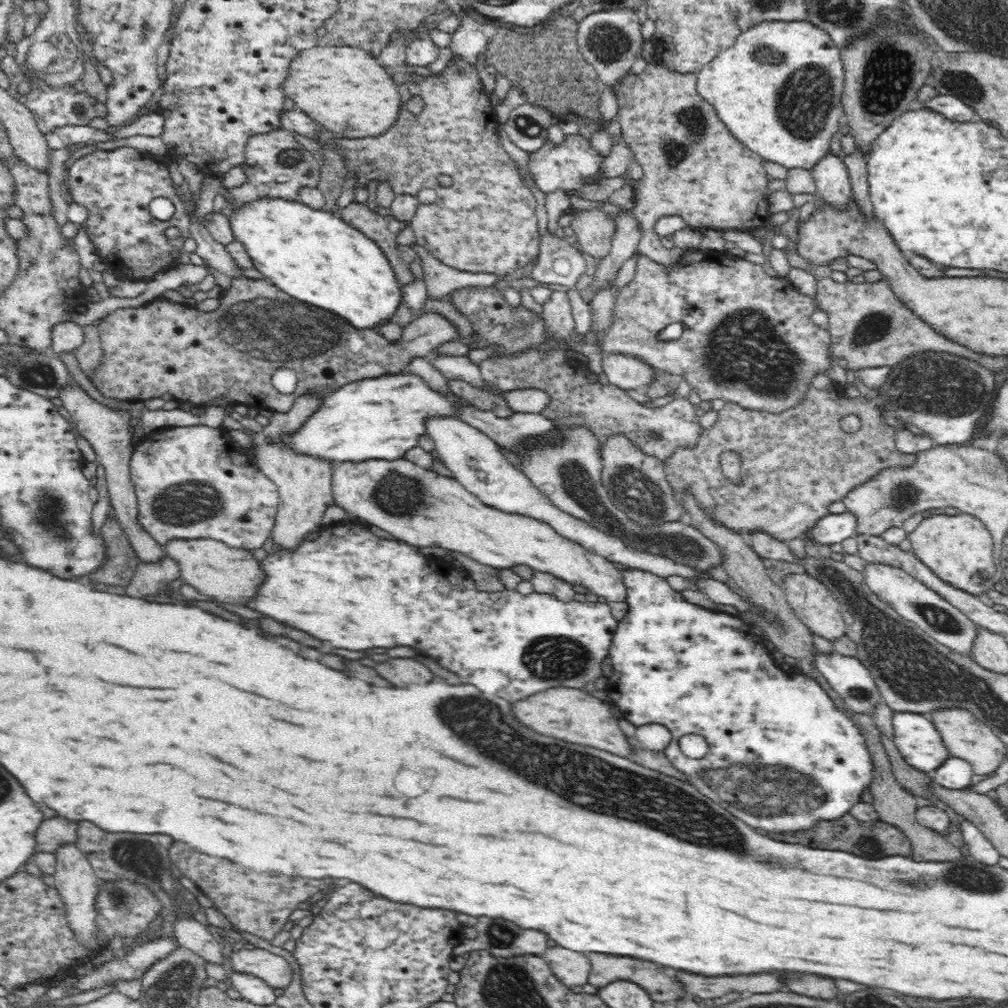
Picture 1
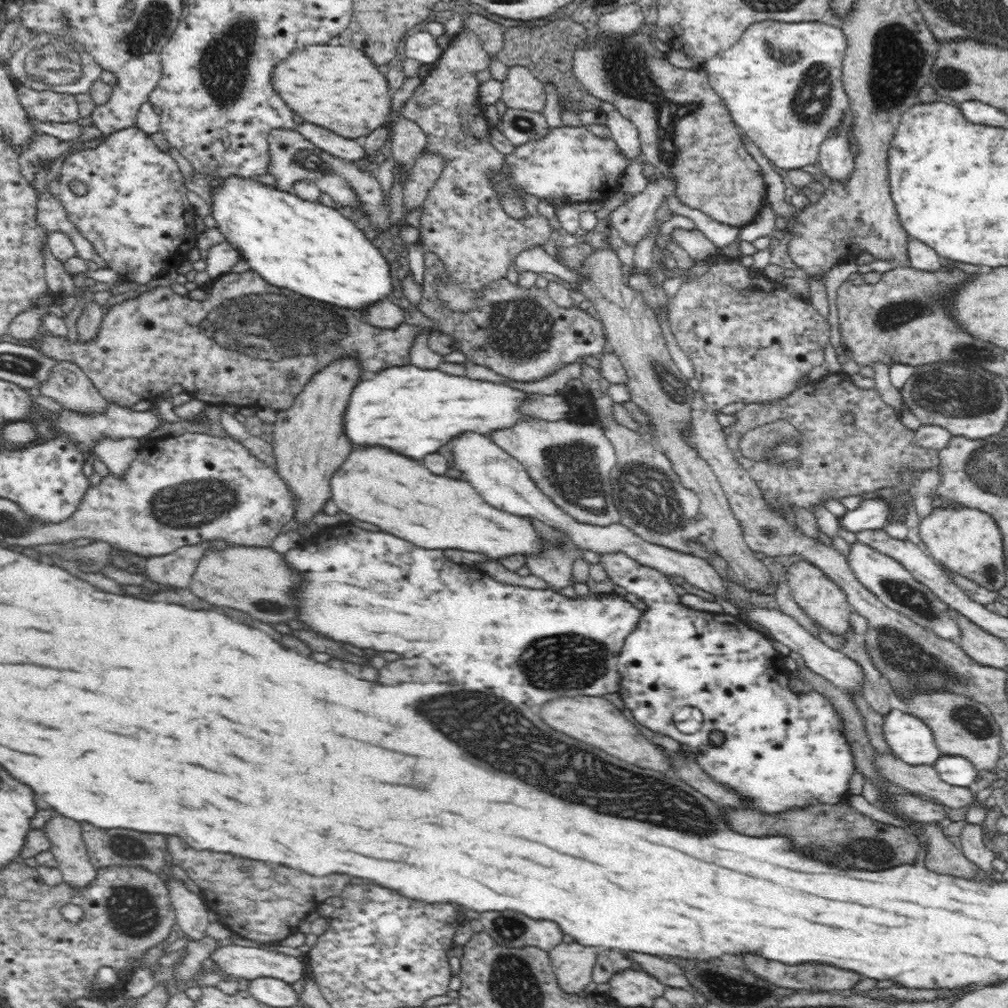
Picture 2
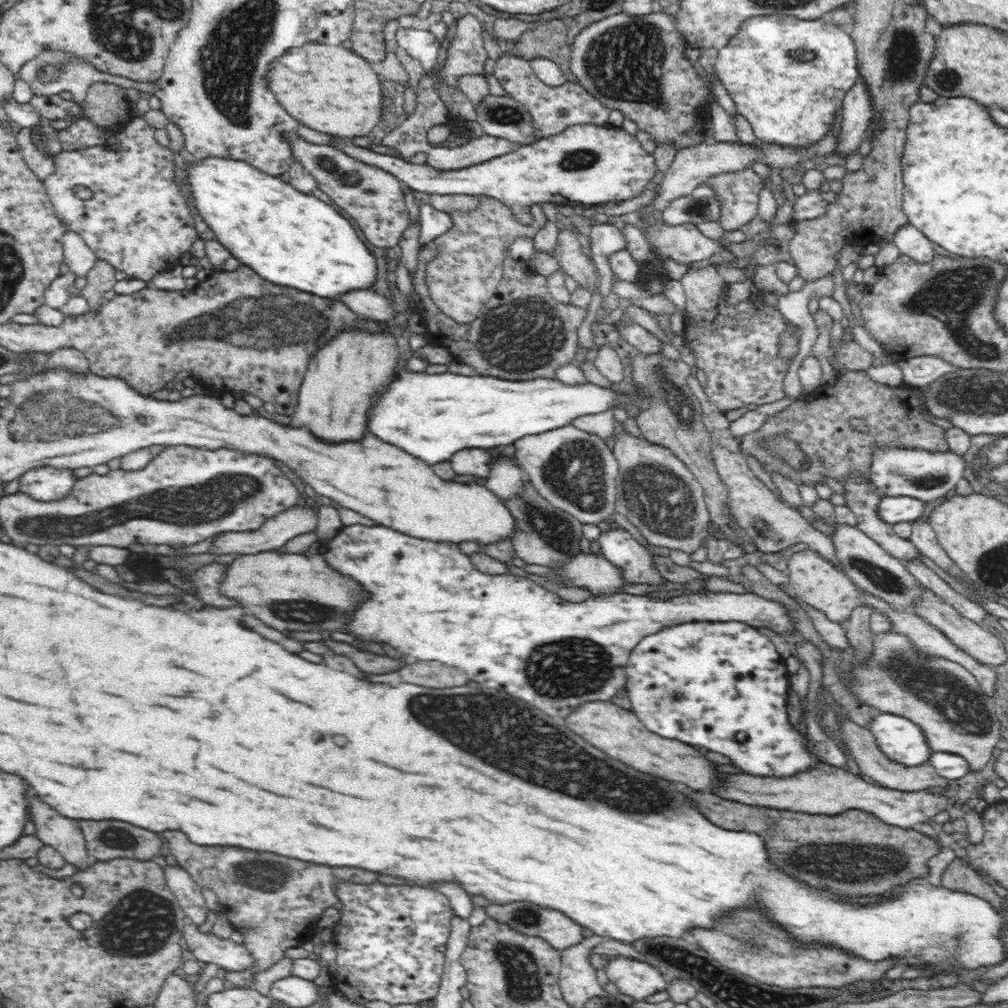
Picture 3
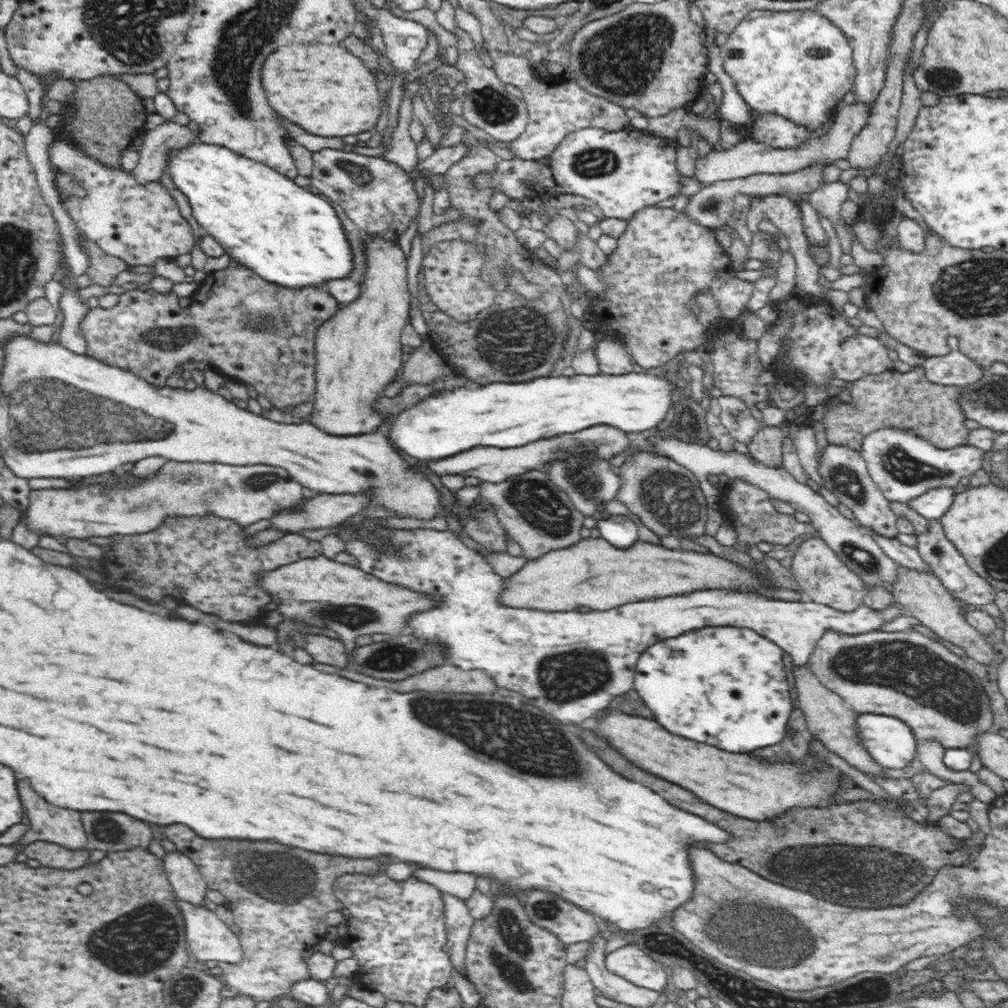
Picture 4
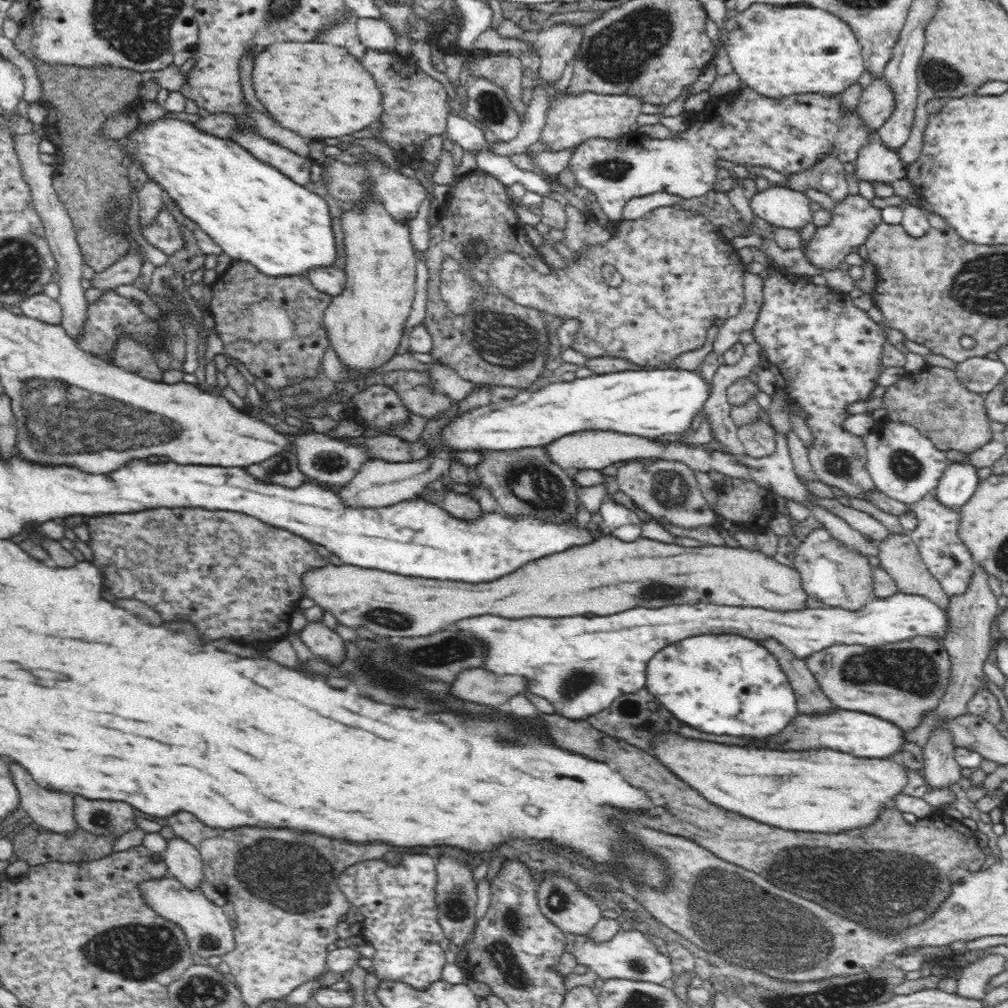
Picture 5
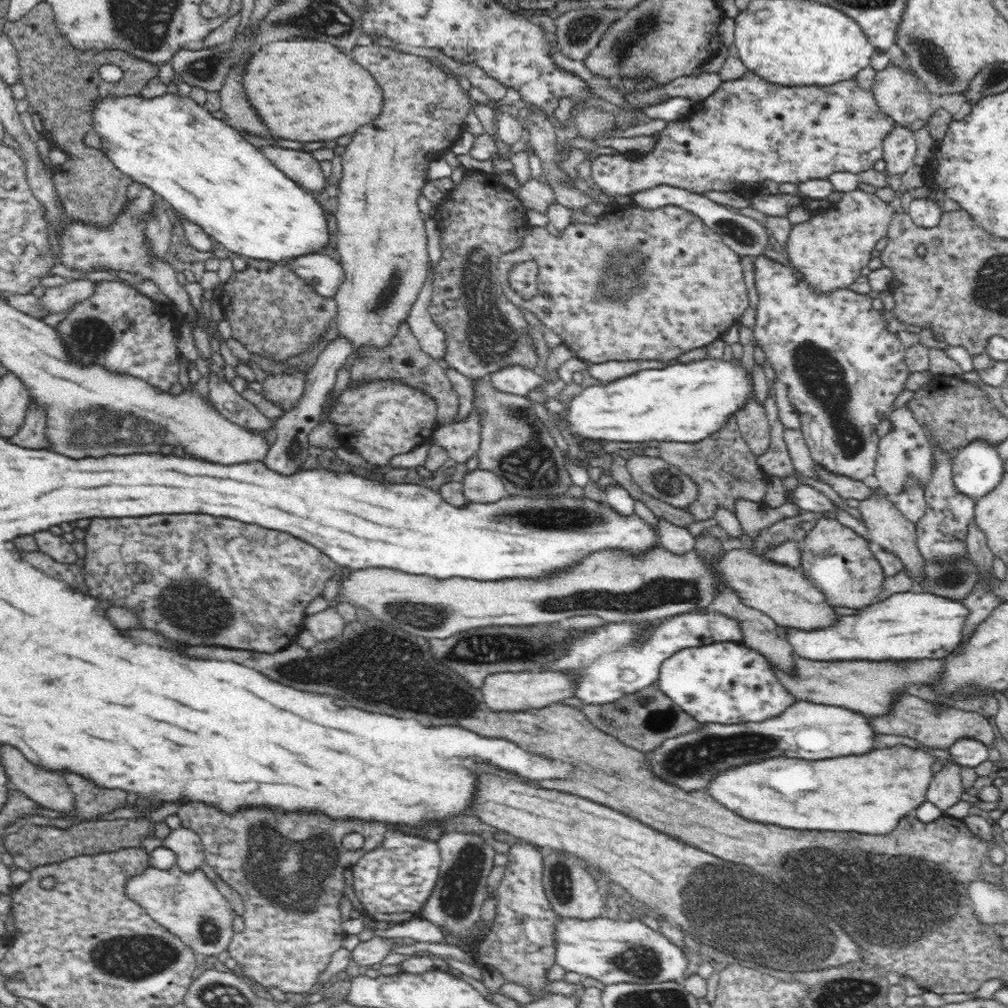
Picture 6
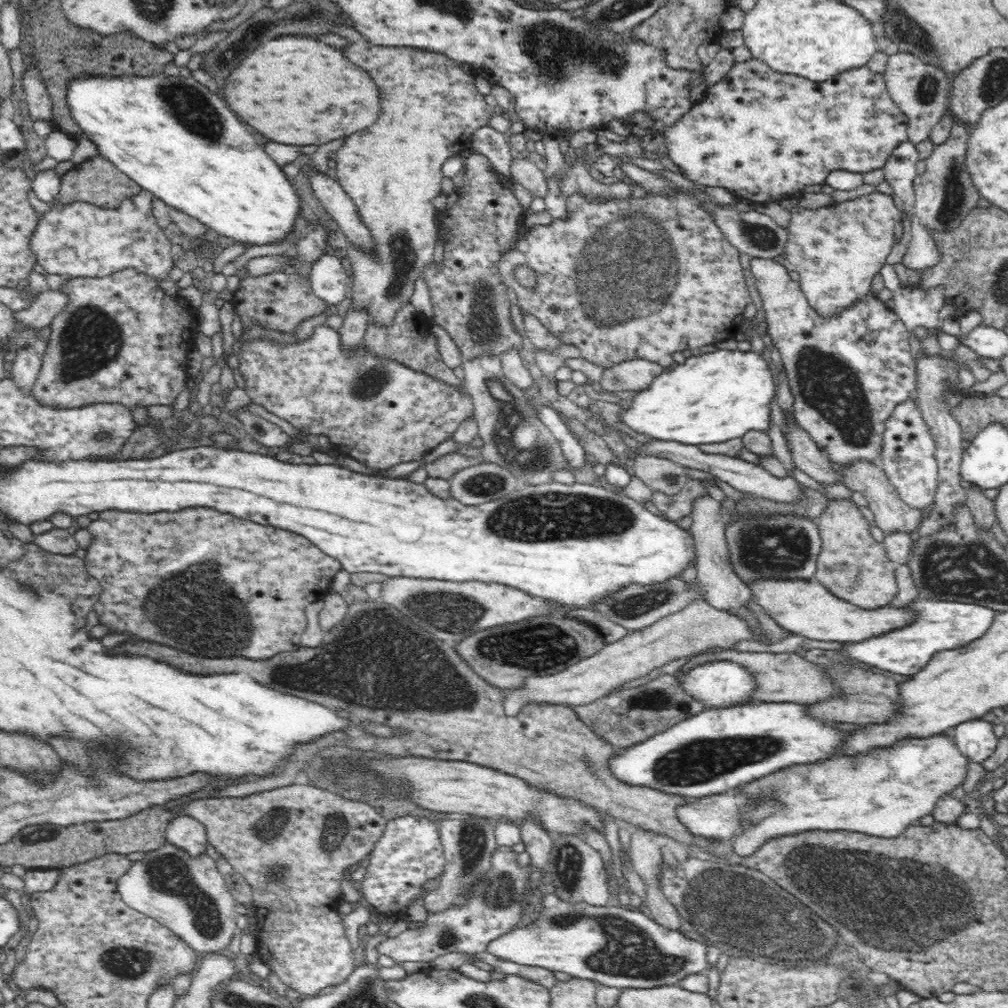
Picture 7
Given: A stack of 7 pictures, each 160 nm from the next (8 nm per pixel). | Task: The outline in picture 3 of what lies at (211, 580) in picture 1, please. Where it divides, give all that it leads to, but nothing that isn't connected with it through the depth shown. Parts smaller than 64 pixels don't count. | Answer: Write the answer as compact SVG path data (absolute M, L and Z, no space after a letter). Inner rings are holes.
M277 550L240 555L226 566L220 586L230 600L238 600L250 608L264 624L276 630L342 630L344 614L352 614L352 606L364 598L360 586L352 586L352 578L332 574L324 566L320 553L308 555L280 554Z

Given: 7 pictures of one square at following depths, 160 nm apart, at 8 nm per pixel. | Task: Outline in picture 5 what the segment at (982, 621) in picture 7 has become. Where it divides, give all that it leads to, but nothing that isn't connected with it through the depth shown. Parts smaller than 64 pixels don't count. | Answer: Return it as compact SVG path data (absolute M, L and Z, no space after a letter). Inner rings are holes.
M896 593L888 598L874 598L870 602L865 603L865 606L861 610L850 611L843 610L840 608L805 608L800 611L772 611L765 610L763 607L744 607L744 606L720 606L715 603L687 603L681 604L680 606L664 606L658 607L656 610L649 610L647 607L634 607L632 610L626 610L626 612L620 612L620 614L612 614L612 616L594 616L594 618L520 618L520 620L506 620L506 618L498 618L498 616L476 616L476 618L466 618L466 620L460 620L456 624L458 630L464 630L464 632L470 632L474 636L478 636L480 640L486 642L488 646L488 656L486 656L486 668L492 670L495 674L514 674L516 677L526 676L526 682L530 682L530 692L550 700L556 708L555 712L558 712L562 717L569 718L569 720L585 719L586 717L591 717L593 714L599 713L601 710L608 708L619 696L625 694L638 693L645 686L645 671L647 670L648 662L651 661L654 655L658 651L664 650L666 646L672 646L673 643L680 642L686 638L692 638L694 635L742 635L743 638L754 639L756 642L761 642L764 639L772 638L776 639L778 643L783 645L787 650L790 650L795 655L796 659L808 659L812 654L816 654L817 651L825 650L826 647L836 646L837 644L843 644L844 646L866 646L866 647L880 647L884 646L886 643L898 643L904 642L905 640L910 640L914 638L930 638L935 642L942 643L944 638L946 638L949 629L949 610L944 611L940 608L938 604L934 604L931 600L928 600L925 596L916 594L906 594L906 593Z

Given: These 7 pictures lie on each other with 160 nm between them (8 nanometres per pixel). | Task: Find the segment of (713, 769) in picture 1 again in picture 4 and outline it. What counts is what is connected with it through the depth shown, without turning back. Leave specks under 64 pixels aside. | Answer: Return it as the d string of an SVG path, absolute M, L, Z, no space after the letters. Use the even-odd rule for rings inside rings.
M606 514L597 521L602 538L616 548L628 548L638 541L638 528L626 515ZM708 626L689 631L678 638L654 643L636 663L634 691L639 694L658 725L689 741L708 743L727 753L748 752L779 744L786 734L786 724L794 704L784 670L785 654L774 642L755 631L734 626Z

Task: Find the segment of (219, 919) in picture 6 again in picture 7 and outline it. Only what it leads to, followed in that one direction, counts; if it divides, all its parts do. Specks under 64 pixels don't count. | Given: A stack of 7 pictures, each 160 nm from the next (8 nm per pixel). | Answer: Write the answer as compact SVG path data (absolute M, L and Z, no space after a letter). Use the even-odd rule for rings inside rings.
M167 842L156 849L145 850L140 860L130 864L130 868L117 880L117 890L122 900L134 910L167 925L173 930L198 956L204 954L220 954L226 947L232 945L233 934L241 923L236 914L237 901L230 896L230 887L218 870L217 860L208 853L198 856L188 854L183 848Z

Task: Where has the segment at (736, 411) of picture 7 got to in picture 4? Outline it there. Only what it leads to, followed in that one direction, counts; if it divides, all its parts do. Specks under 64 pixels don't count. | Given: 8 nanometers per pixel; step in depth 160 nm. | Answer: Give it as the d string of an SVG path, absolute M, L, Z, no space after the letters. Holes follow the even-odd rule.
M643 372L630 374L575 374L570 377L540 377L528 382L495 382L482 384L480 388L456 388L452 394L438 398L425 398L402 412L392 423L390 438L410 456L418 460L442 461L444 458L479 446L516 448L535 440L580 432L596 425L608 425L625 433L642 432L657 426L668 416L674 406L676 384L660 375Z

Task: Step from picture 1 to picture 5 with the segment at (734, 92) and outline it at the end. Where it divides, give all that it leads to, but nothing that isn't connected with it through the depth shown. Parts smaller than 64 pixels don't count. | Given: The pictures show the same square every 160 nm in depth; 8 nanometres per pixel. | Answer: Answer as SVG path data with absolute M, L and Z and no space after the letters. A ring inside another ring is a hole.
M758 2L739 12L735 19L738 25L732 31L727 31L725 44L730 62L742 84L754 89L761 96L782 98L804 93L835 96L858 82L858 78L864 74L864 59L856 35L848 24L827 10L804 3L768 5Z

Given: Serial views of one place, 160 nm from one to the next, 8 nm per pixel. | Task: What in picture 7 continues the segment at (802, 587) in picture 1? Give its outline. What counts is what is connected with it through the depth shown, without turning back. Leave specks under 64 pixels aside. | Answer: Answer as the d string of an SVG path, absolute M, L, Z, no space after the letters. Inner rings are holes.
M852 498L828 499L817 523L821 536L821 551L817 555L814 580L824 585L836 597L865 610L890 605L899 589L895 573L898 564L888 558L885 545L872 537L869 520L862 515L860 506Z

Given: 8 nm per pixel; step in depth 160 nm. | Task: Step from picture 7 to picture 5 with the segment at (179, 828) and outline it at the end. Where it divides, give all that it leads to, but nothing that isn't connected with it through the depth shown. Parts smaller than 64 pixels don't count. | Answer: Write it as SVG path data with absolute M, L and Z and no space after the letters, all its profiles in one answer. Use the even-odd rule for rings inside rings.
M172 837L162 852L169 875L180 880L184 887L193 890L204 877L200 851L184 838Z

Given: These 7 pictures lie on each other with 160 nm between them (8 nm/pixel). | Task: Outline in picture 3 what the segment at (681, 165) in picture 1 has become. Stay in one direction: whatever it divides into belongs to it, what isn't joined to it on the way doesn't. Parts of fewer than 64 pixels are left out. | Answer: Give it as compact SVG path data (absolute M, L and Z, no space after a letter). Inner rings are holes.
M673 9L642 16L620 12L593 22L577 32L570 44L570 70L579 85L604 106L621 110L658 142L678 142L680 148L694 144L684 132L694 128L694 120L706 112L710 93L686 57L687 40L677 30ZM753 170L716 175L704 183L712 186L722 201L719 223L726 231L738 230L758 214L760 192L765 186Z

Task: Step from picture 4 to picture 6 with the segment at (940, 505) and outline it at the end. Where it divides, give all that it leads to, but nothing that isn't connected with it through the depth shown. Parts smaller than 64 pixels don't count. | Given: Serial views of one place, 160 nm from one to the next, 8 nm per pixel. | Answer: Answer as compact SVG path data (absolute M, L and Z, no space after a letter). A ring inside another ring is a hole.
M974 440L968 446L960 448L958 455L953 458L951 473L953 476L954 488L962 496L979 498L988 494L989 491L996 488L997 483L1001 481L1005 460L1000 456L997 446L986 442L985 440Z

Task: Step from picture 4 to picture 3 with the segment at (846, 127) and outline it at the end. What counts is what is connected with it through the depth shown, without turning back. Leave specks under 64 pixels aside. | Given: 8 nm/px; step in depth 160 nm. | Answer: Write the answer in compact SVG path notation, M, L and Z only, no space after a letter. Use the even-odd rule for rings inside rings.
M827 134L826 137L809 145L807 148L785 148L779 145L765 144L760 139L752 145L737 144L735 142L701 143L700 146L690 146L688 149L678 150L676 160L660 182L660 196L647 206L644 216L648 216L655 210L664 210L667 205L675 199L687 196L704 184L705 180L712 179L716 175L728 174L732 171L744 171L746 168L752 170L755 164L764 164L771 169L796 169L807 161L816 161L823 157L829 157L837 150L837 136Z

